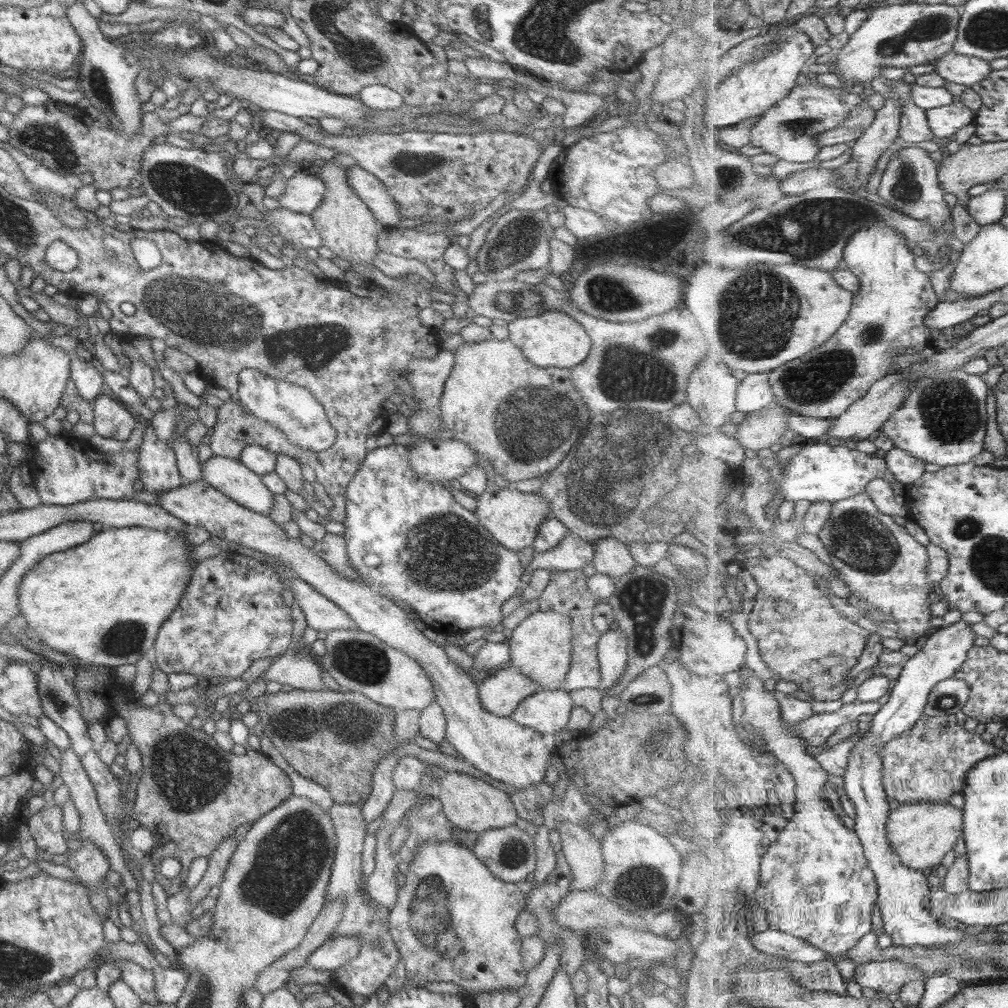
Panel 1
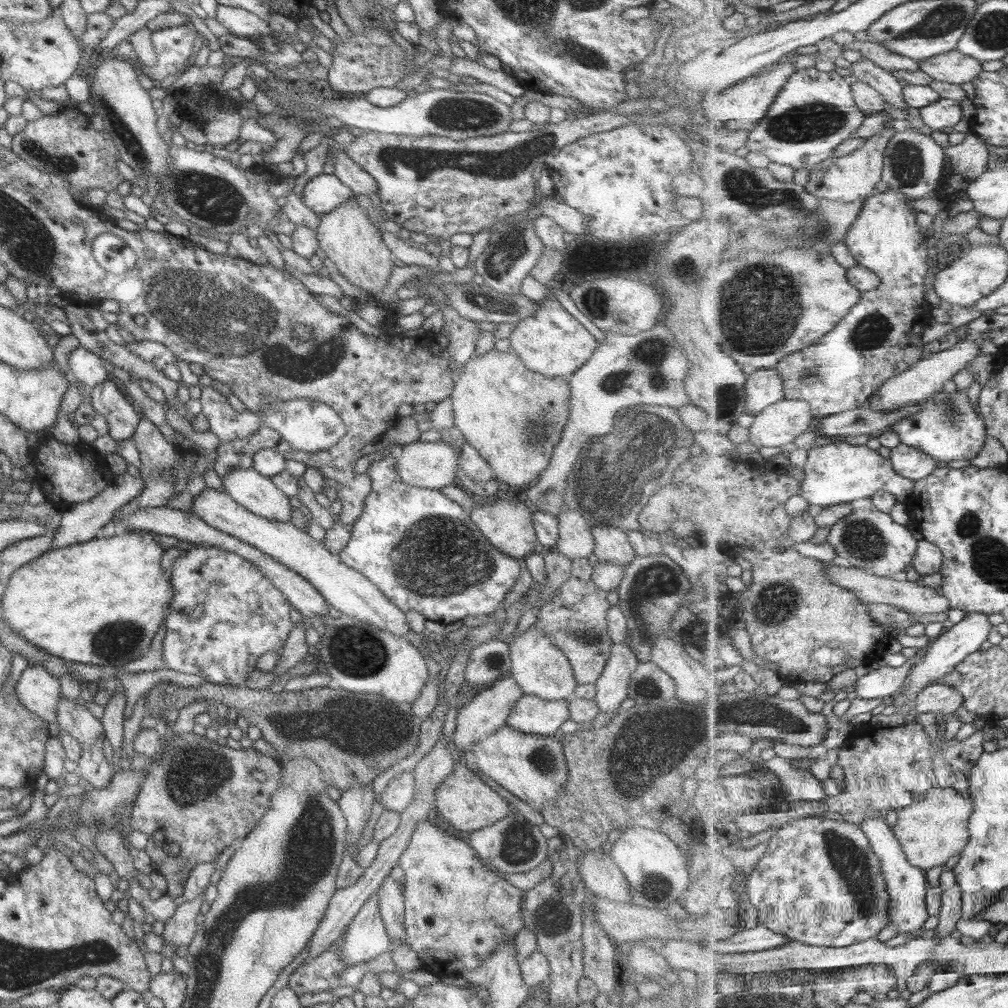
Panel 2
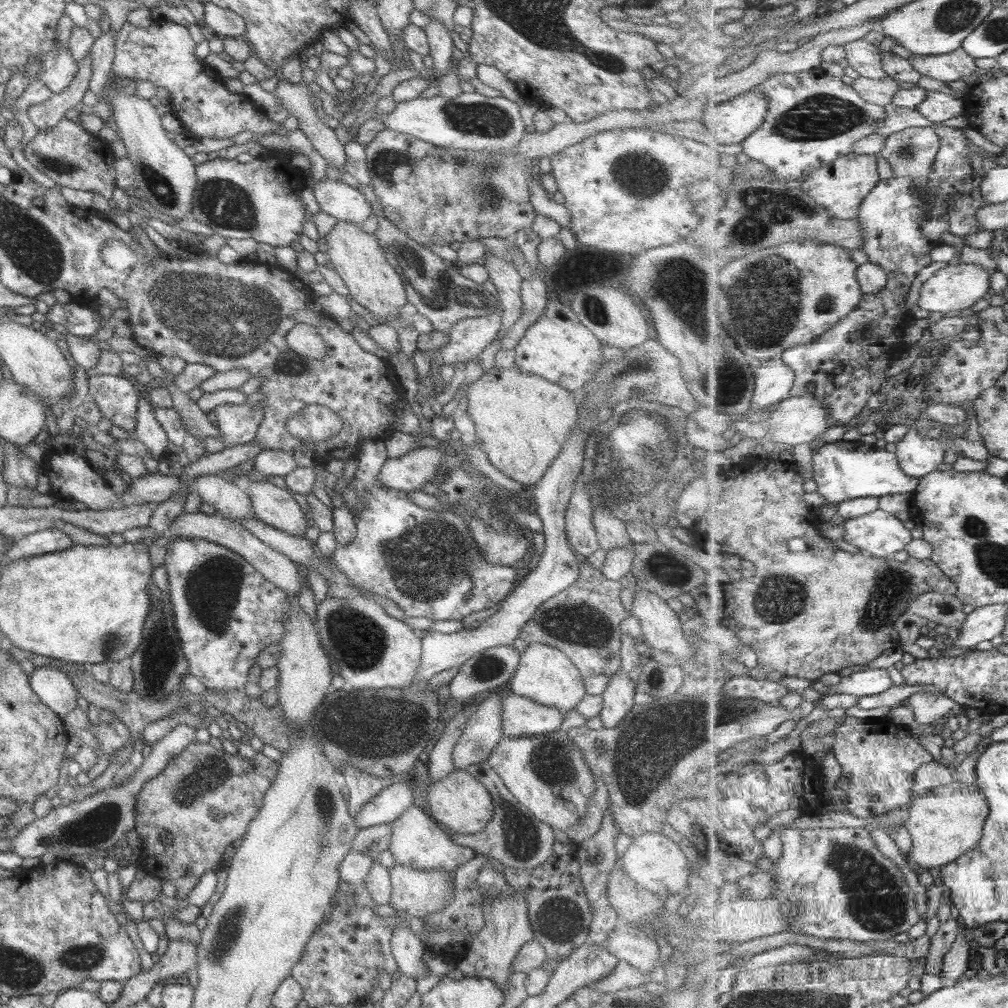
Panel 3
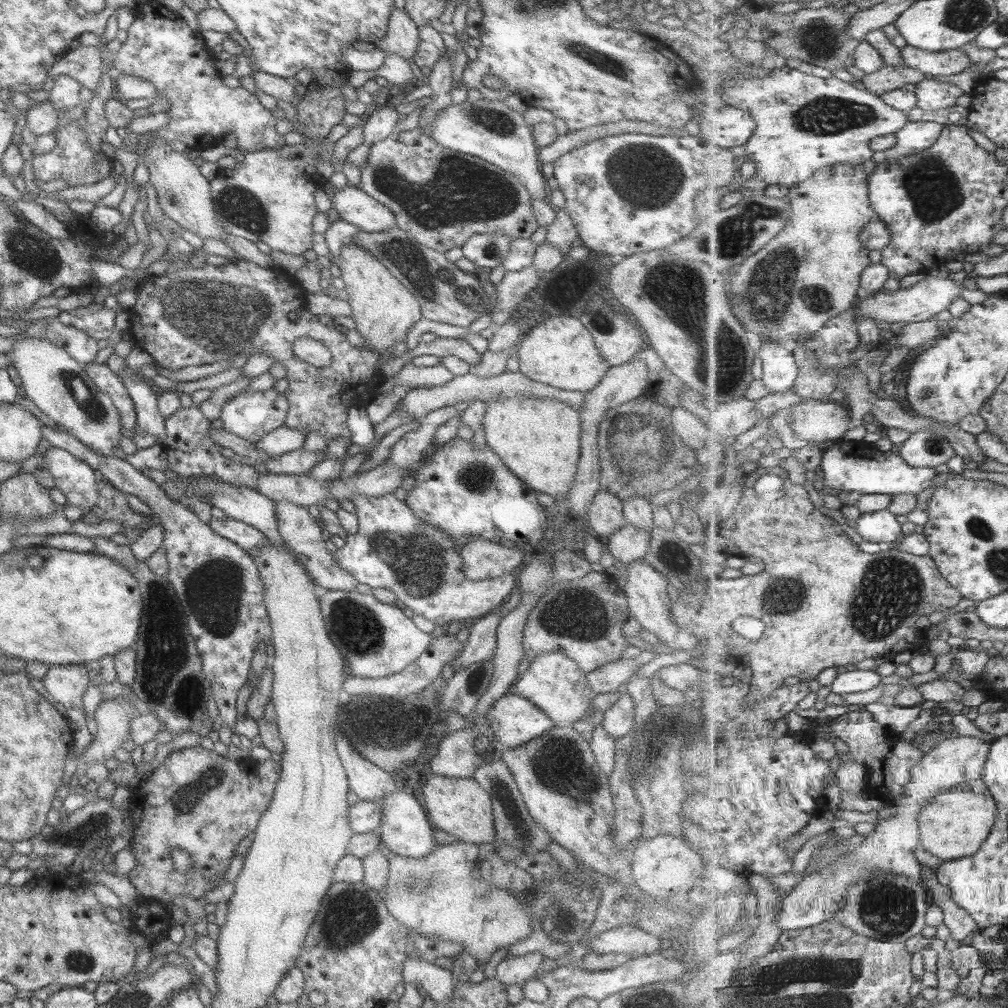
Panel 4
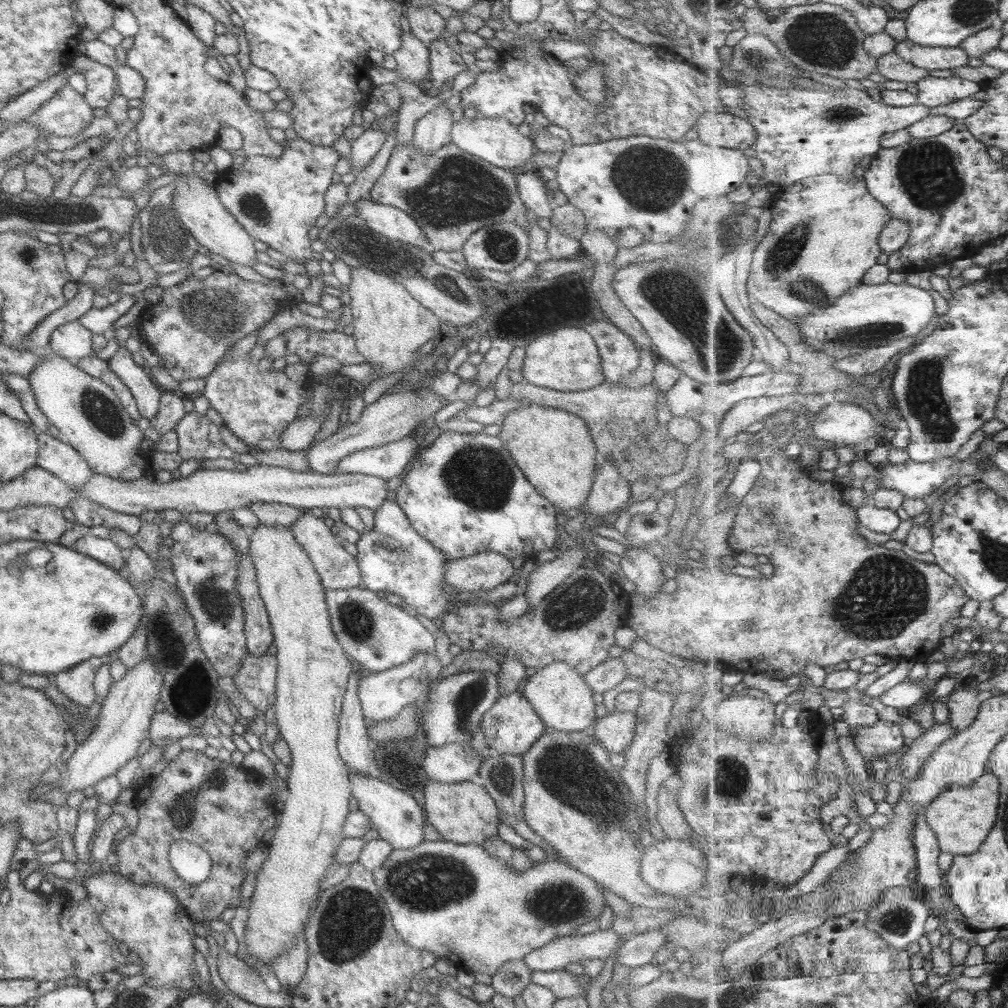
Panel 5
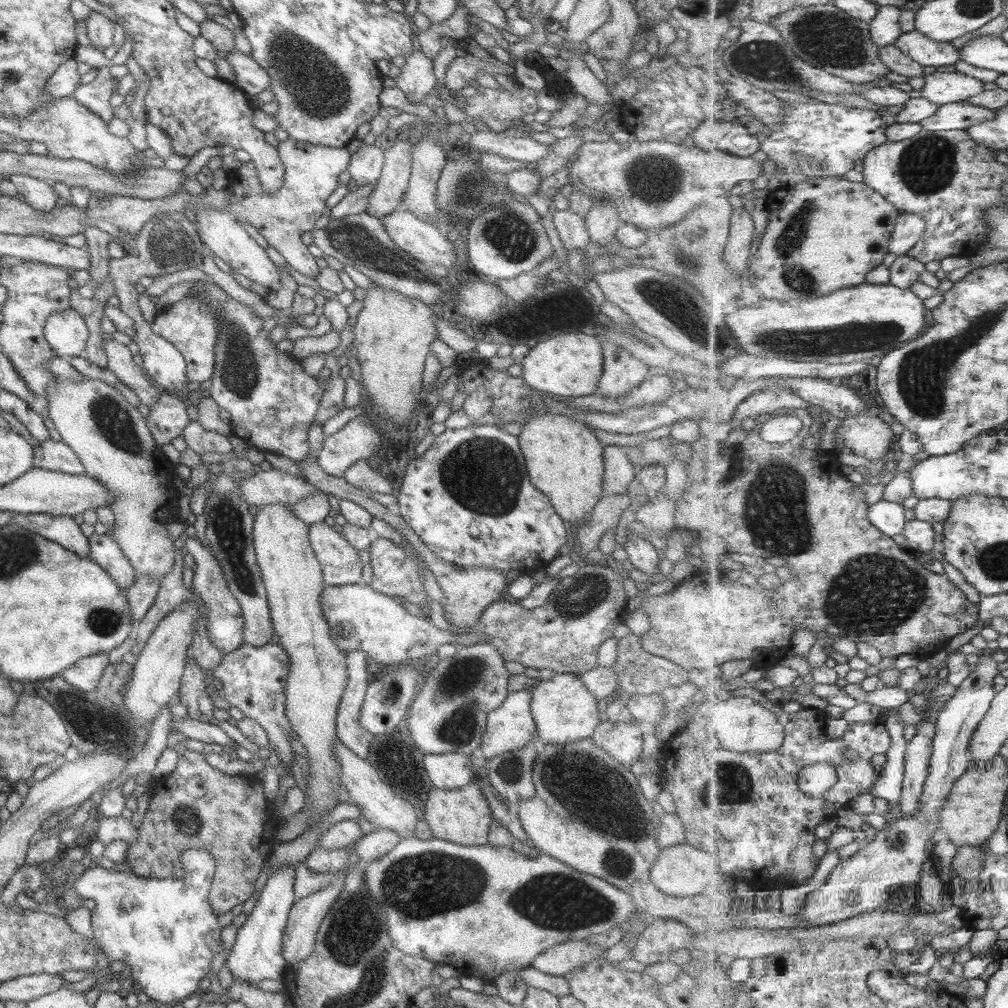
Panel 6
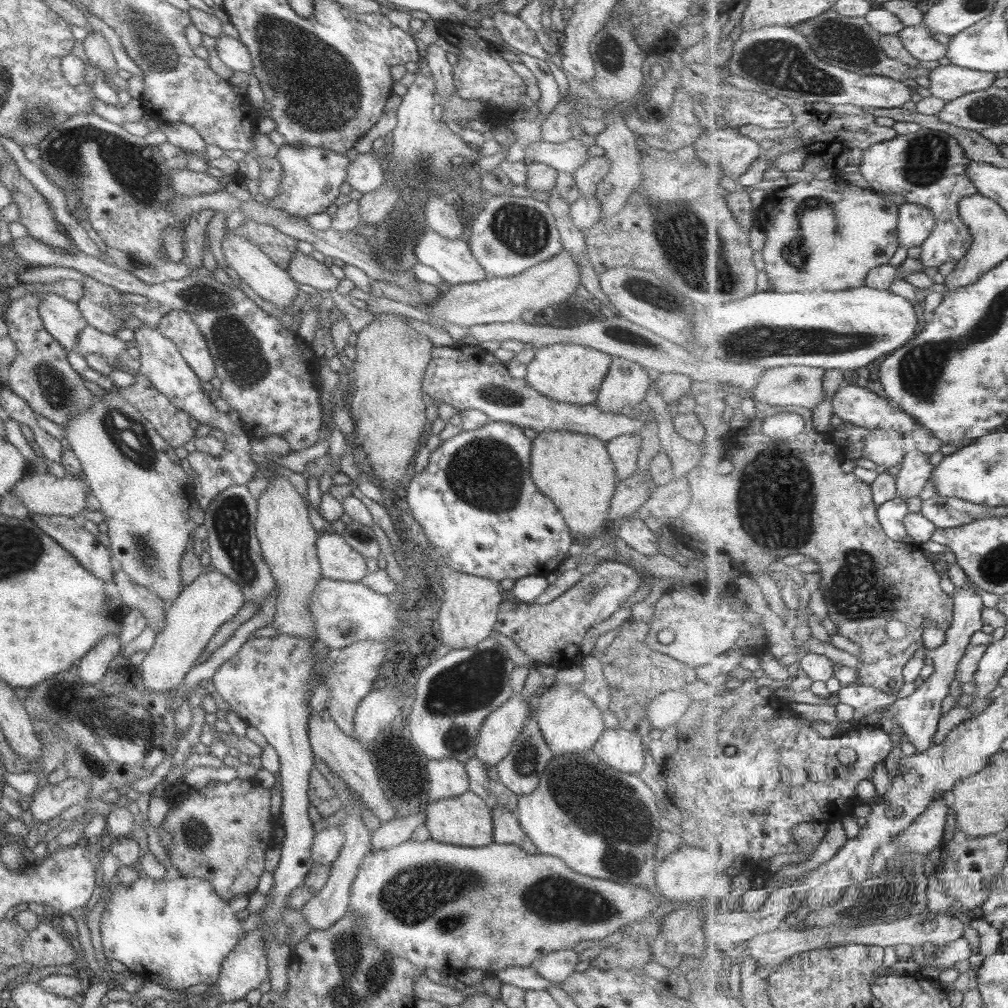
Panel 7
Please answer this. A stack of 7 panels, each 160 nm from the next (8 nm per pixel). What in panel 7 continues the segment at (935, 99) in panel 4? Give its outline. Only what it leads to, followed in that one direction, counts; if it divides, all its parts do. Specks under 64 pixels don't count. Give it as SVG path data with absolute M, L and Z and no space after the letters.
M949 64L935 67L930 71L927 77L931 82L929 85L931 94L948 101L952 101L961 98L962 96L977 92L978 90L983 90L993 86L993 82L995 82L997 74L971 70L970 68L963 68L961 66Z

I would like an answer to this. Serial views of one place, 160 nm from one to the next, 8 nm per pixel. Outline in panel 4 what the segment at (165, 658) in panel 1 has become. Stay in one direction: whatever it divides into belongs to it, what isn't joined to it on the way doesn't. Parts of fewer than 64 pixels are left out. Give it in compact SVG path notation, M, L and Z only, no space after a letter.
M42 423L40 427L42 438L51 447L66 450L85 461L118 491L136 496L150 508L154 517L159 518L163 529L160 548L164 550L168 564L165 577L186 614L186 627L200 656L204 678L210 682L218 718L233 733L234 722L238 718L235 697L250 674L253 649L257 643L269 641L270 638L270 626L262 601L263 587L252 557L233 542L215 534L187 506L171 500L159 485L135 470L126 459L111 454L101 456L63 430Z

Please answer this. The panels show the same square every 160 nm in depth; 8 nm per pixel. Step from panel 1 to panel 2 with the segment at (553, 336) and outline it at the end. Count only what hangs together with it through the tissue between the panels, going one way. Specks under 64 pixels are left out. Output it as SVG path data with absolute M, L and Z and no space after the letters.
M553 295L539 302L531 316L519 320L512 326L506 340L525 368L541 376L557 376L563 379L571 376L598 345L594 337L560 306Z

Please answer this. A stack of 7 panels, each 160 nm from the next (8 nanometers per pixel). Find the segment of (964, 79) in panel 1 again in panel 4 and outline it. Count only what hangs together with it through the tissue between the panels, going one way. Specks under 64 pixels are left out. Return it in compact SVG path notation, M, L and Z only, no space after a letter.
M907 44L902 49L902 56L905 65L916 68L931 78L959 74L973 63L963 49L929 52Z

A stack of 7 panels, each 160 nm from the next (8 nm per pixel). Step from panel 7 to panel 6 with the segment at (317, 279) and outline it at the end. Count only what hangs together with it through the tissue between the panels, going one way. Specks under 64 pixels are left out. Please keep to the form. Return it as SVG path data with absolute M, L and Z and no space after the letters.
M289 138L284 141L278 141L276 151L284 168L281 188L278 188L277 192L273 194L265 194L261 190L252 162L243 162L239 168L227 172L229 181L227 187L223 189L228 196L228 204L226 204L225 210L233 215L237 222L249 222L251 226L254 226L257 232L266 240L268 246L275 249L284 258L285 264L291 270L295 270L295 272L307 278L315 279L320 269L315 264L315 260L309 255L306 245L303 244L300 236L303 232L313 229L313 223L323 214L325 200L335 190L337 176L341 172L345 172L350 155L345 147L331 148L325 145L301 143Z

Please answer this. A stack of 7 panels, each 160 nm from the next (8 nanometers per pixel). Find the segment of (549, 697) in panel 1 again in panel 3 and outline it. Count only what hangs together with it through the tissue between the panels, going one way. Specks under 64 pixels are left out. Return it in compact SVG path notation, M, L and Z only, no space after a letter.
M507 693L500 700L502 737L520 738L559 730L564 713L536 701Z

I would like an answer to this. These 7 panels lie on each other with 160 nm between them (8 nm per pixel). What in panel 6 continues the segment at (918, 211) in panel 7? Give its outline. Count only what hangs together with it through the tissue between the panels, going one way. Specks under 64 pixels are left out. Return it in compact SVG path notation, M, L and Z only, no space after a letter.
M901 213L893 229L889 252L907 255L924 238L928 222L924 217L913 213Z

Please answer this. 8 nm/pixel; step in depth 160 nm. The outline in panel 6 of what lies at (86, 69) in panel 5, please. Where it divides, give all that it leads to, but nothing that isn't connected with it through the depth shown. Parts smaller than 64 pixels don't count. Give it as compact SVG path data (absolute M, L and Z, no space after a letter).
M109 66L97 70L96 76L87 84L80 83L70 94L77 104L88 108L94 115L101 117L106 123L112 118L109 97L114 92L115 82L109 75Z

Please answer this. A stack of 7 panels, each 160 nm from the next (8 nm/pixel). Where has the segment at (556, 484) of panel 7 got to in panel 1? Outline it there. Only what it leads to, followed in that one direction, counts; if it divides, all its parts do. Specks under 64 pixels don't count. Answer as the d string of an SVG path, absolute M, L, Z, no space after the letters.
M490 337L481 342L462 343L453 352L454 363L439 398L442 428L451 432L453 440L466 442L480 460L488 463L494 475L499 474L510 483L543 477L553 470L579 437L587 416L590 417L579 393L571 386L570 369L537 368L507 339Z

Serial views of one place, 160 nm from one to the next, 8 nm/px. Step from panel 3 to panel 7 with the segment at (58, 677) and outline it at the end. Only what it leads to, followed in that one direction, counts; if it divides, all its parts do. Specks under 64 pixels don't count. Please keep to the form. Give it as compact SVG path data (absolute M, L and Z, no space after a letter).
M107 635L103 639L99 639L76 662L78 679L83 684L93 684L103 675L107 675L110 660L118 655L120 648L119 639L115 635Z

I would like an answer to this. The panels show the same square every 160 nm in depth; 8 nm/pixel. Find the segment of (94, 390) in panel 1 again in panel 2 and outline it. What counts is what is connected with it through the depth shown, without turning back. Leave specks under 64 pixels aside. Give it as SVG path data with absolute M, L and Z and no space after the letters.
M76 347L67 355L69 377L72 384L82 385L85 392L93 389L93 386L101 384L101 381L110 377L103 367L104 360L83 347Z

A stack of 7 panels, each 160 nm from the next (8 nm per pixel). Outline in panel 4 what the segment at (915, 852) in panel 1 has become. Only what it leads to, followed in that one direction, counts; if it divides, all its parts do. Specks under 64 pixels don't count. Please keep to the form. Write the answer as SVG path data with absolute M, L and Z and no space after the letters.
M982 779L947 789L929 800L917 817L921 829L921 846L943 862L963 856L971 857L981 850L992 834L997 814L998 804Z

